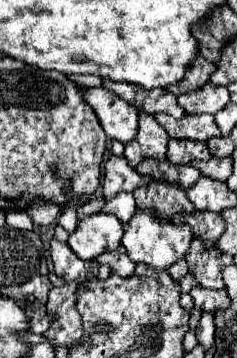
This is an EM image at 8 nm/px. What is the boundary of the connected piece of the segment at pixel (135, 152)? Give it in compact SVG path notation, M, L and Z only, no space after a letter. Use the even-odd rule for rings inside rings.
M139 112L139 134L135 142L129 142L125 146L125 158L133 168L137 168L137 164L141 164L147 158L163 160L167 152L167 142L169 136L157 124L157 120L151 114Z

